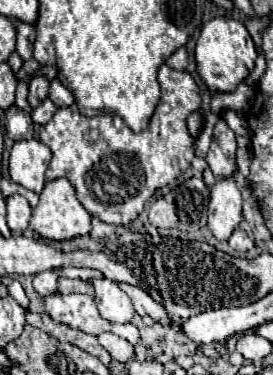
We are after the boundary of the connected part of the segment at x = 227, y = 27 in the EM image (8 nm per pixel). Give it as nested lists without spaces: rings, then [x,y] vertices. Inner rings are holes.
[[[214,17],[202,27],[200,37],[196,41],[196,65],[200,79],[210,91],[214,93],[234,91],[236,85],[242,83],[254,69],[254,61],[256,61],[256,47],[242,21],[232,17]]]

